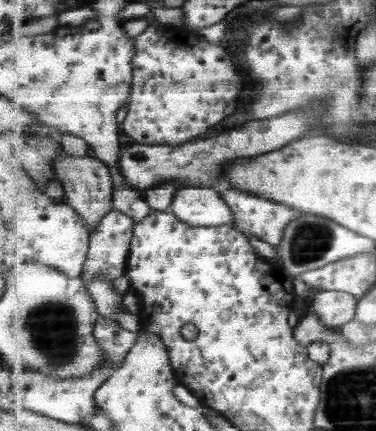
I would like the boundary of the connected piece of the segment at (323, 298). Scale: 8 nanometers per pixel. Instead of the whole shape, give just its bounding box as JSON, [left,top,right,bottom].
[313,291,360,332]

